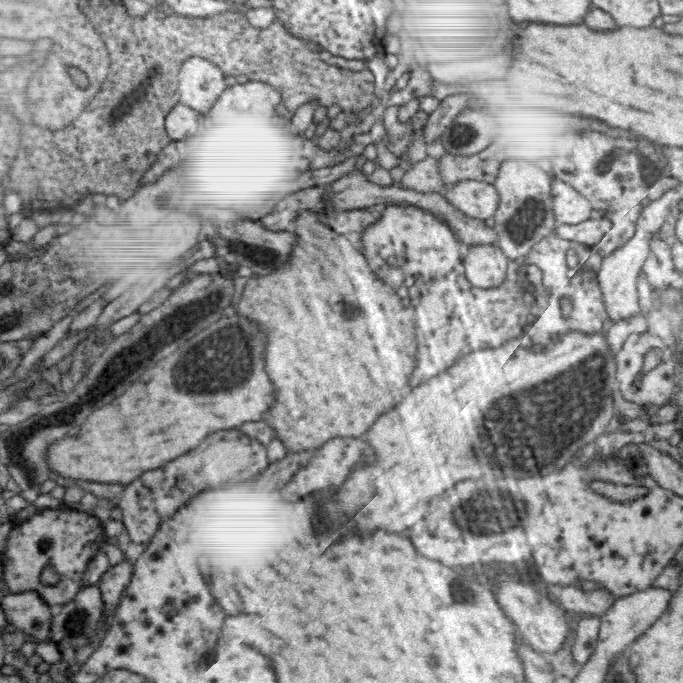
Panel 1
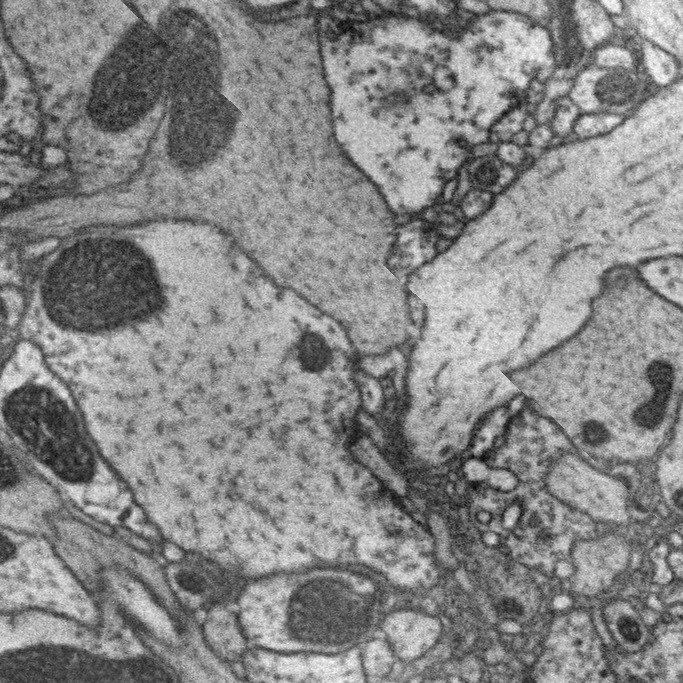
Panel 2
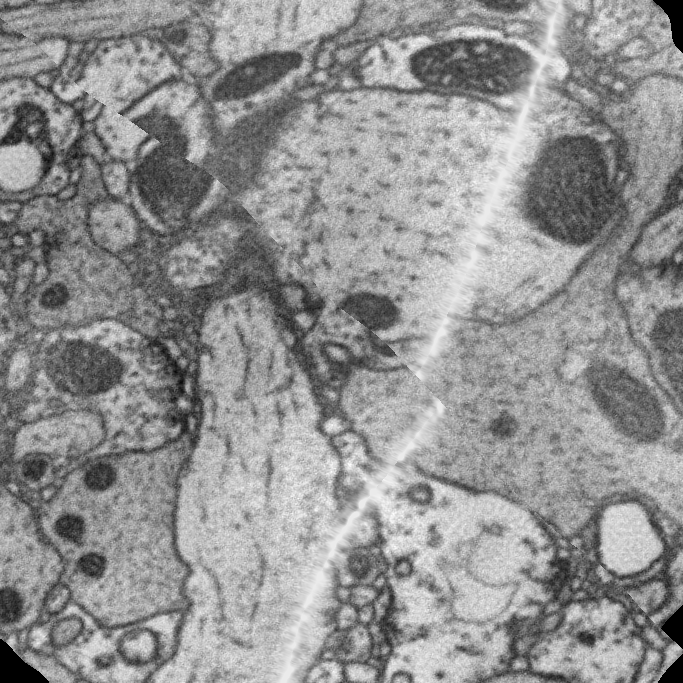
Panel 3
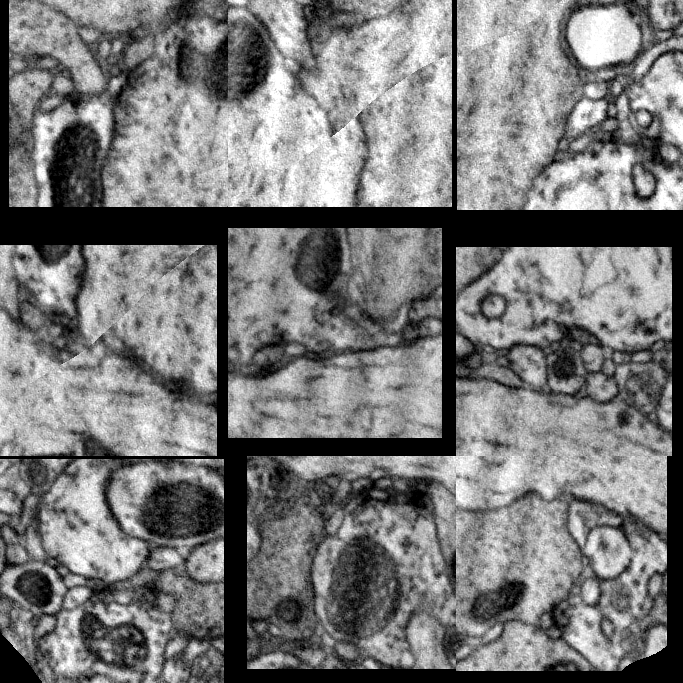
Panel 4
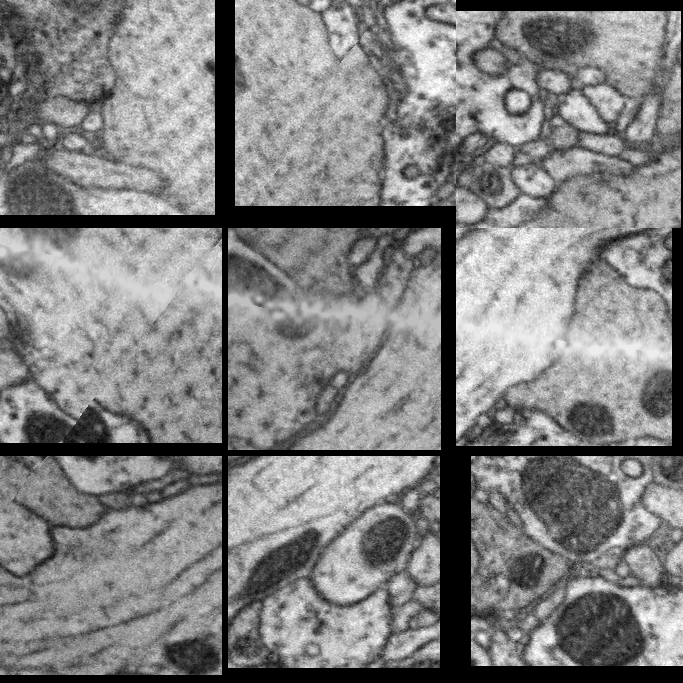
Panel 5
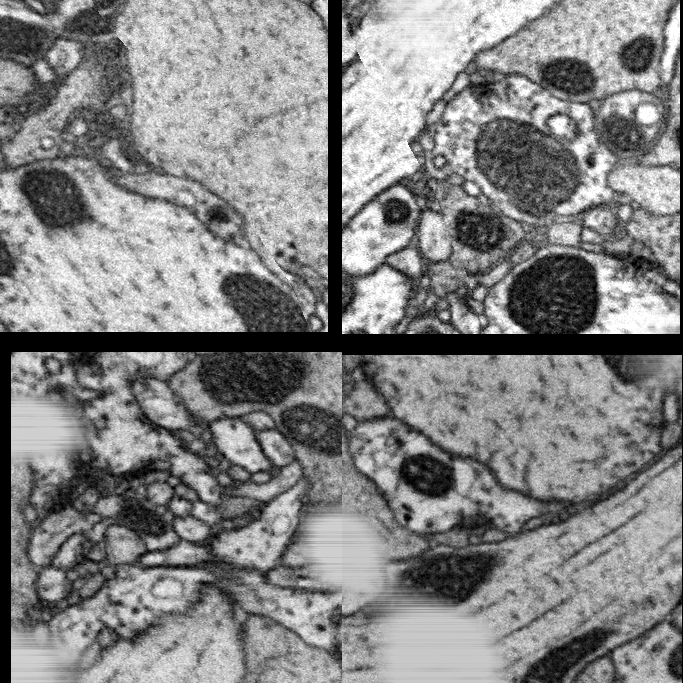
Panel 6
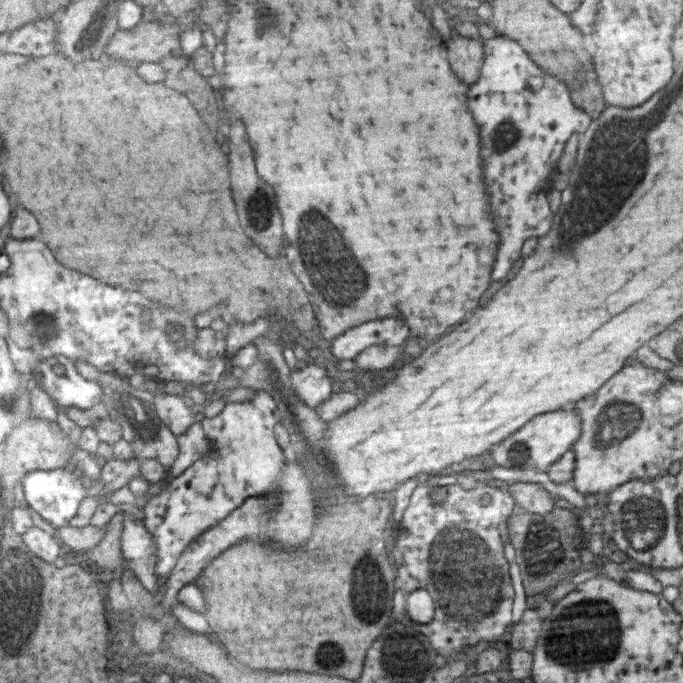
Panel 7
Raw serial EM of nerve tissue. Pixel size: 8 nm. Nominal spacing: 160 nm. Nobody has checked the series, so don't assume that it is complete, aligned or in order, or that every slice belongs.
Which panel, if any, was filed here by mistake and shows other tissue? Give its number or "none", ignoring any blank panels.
1

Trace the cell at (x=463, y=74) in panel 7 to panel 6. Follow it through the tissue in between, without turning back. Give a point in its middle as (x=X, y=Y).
(x=365, y=404)

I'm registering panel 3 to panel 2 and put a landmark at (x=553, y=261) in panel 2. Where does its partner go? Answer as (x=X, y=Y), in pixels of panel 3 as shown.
(x=245, y=571)

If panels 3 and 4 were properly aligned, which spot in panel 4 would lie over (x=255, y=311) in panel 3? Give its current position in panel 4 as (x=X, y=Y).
(x=283, y=407)

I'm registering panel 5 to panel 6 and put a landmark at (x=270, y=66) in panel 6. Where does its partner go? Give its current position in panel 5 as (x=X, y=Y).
(x=279, y=74)

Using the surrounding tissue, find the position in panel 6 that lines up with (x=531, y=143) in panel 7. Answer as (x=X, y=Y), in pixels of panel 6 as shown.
(x=445, y=497)

